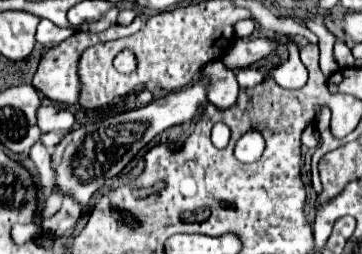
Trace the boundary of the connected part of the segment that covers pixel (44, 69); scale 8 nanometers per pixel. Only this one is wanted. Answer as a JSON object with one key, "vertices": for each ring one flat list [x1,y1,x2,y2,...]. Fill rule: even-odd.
{"vertices":[[136,18,130,26,110,26,108,30,104,32,98,32,98,34,92,34,92,32,76,32,72,34,68,40,52,46,46,50,46,54,42,54,42,60,38,64,38,70,34,74,34,88,38,92,42,92,46,98,54,100,54,102,60,102,60,104,76,104,78,102,78,74,76,74,76,62,78,62,78,56,82,54,82,50,86,50,88,46,96,44,96,42,104,42,104,40,118,40,118,38,124,38,124,36,130,36,134,32,138,32,142,28,142,20]]}

